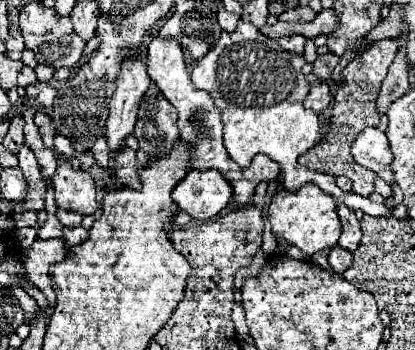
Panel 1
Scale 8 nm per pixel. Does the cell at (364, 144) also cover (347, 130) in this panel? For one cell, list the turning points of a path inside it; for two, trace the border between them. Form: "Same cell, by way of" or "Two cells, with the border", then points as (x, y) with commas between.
Two cells, with the border (377, 127), (367, 127), (367, 129), (361, 131), (361, 134), (357, 135), (355, 141), (351, 143), (350, 148), (352, 158), (359, 165), (373, 171)

